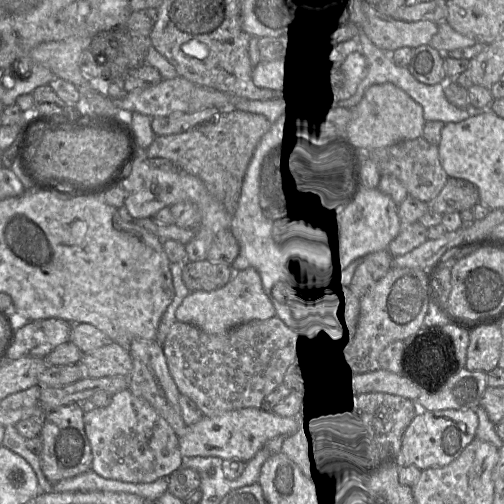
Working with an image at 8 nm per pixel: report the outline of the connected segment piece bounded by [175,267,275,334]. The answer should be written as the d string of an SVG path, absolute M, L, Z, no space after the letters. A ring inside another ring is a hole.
M251 267L235 271L230 281L220 289L214 291L190 292L177 308L175 317L177 321L194 325L207 333L223 334L231 328L246 322L253 320L267 320L275 317L275 309L264 291L259 272Z

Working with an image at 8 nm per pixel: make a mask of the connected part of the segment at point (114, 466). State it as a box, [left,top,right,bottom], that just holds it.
[84,389,184,483]

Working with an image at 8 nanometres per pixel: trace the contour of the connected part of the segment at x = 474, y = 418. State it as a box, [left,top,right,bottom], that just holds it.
[398,406,478,470]

